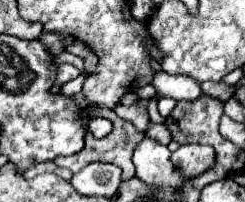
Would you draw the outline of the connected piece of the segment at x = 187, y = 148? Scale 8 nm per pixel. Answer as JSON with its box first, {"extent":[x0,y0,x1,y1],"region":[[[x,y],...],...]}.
{"extent":[172,144,214,178],"region":[[[184,144],[176,152],[172,152],[172,164],[176,164],[176,168],[180,168],[186,178],[194,178],[206,172],[214,166],[214,162],[214,148],[204,144]]]}

